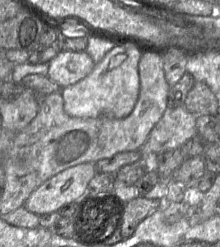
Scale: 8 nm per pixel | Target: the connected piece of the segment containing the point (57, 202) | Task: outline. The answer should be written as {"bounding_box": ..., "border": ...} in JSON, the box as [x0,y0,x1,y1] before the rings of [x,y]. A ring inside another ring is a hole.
{"bounding_box":[23,162,96,215],"border":[[[93,162],[67,168],[34,189],[23,206],[37,215],[59,211],[85,196],[86,187],[95,174],[96,167]]]}

